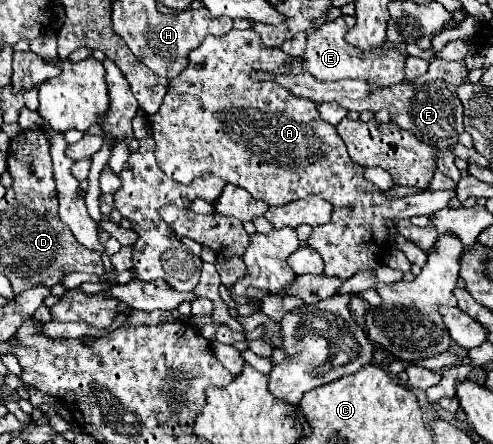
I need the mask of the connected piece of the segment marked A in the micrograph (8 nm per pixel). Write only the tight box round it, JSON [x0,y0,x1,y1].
[148,29,456,281]

